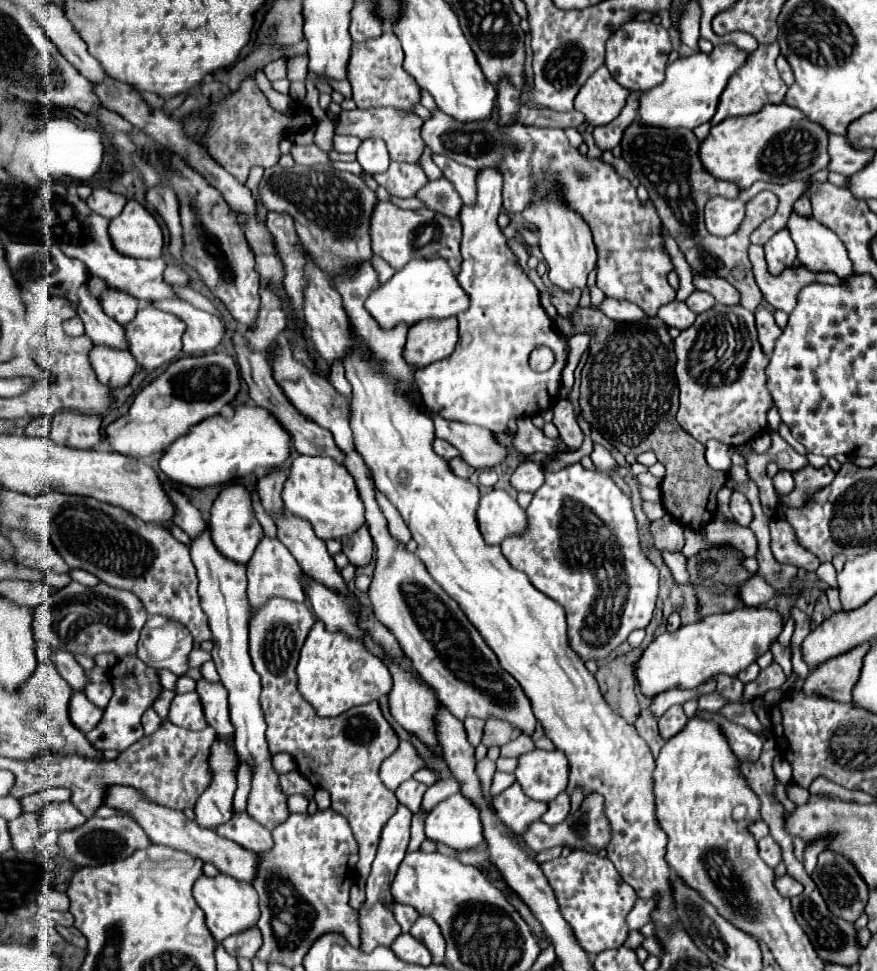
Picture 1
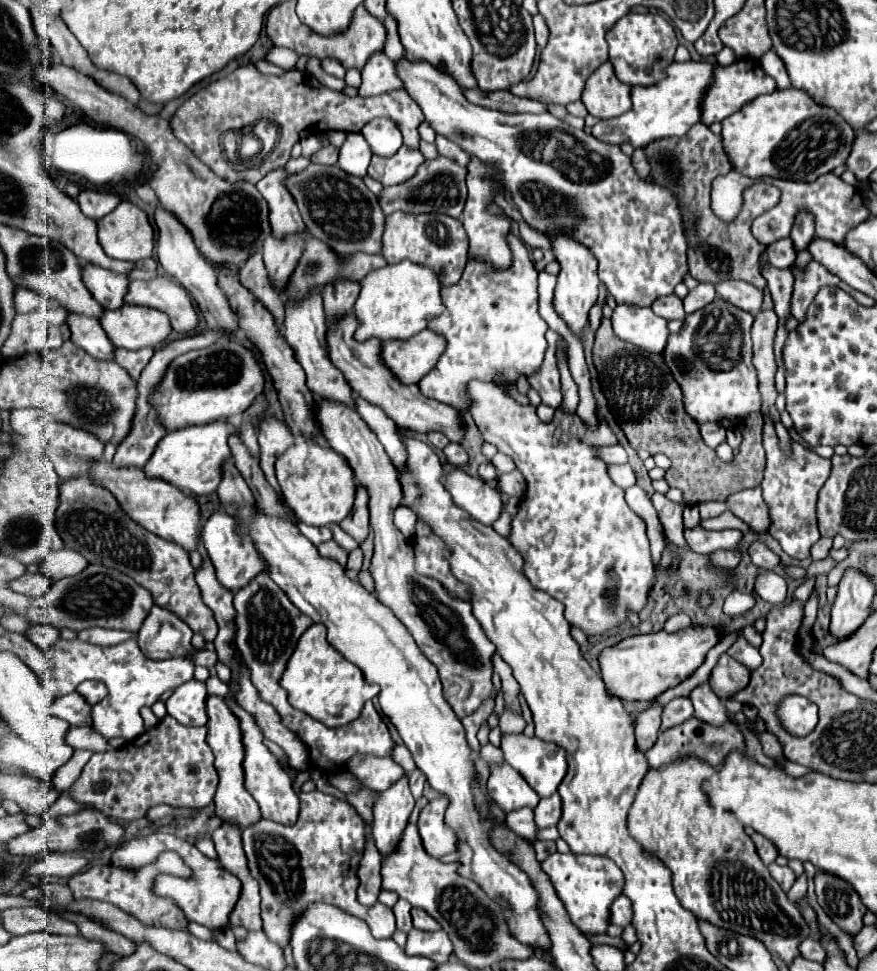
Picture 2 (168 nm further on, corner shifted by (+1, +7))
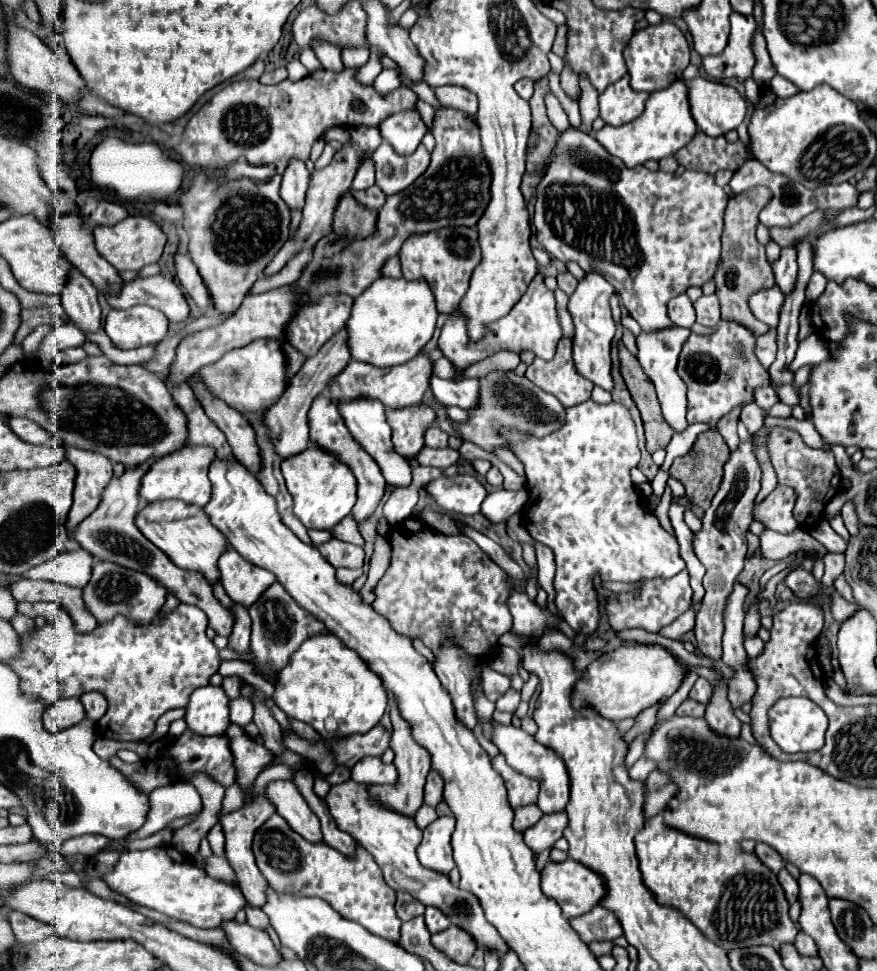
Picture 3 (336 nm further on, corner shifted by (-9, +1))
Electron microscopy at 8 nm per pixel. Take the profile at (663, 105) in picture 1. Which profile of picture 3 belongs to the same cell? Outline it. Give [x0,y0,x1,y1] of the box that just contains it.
[596,80,698,168]

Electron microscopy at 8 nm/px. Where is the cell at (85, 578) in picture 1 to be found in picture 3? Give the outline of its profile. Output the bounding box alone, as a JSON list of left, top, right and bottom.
[26,548,94,588]

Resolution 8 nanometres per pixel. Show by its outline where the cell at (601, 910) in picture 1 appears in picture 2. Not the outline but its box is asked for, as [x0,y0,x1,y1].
[540,854,624,934]

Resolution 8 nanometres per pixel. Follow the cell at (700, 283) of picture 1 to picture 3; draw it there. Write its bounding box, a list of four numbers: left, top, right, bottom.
[748,286,782,326]

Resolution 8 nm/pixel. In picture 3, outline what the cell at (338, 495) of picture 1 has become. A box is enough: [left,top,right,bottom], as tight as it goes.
[282,446,356,530]

